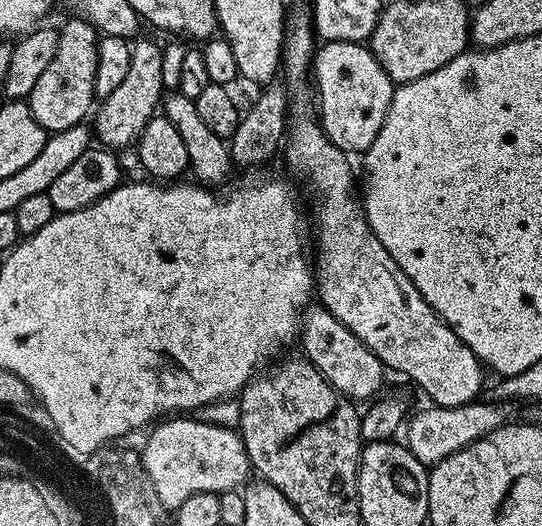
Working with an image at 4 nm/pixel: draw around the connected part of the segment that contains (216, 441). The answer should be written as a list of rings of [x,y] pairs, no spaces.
[[[193,418],[162,419],[152,429],[154,432],[146,438],[145,449],[140,449],[139,452],[141,467],[144,468],[149,483],[153,485],[153,494],[162,509],[175,510],[188,498],[189,493],[195,488],[193,476],[217,476],[215,488],[218,493],[240,489],[251,476],[249,455],[245,449],[245,443],[241,441],[240,431],[224,428],[218,424],[209,424],[200,418],[189,419]]]

